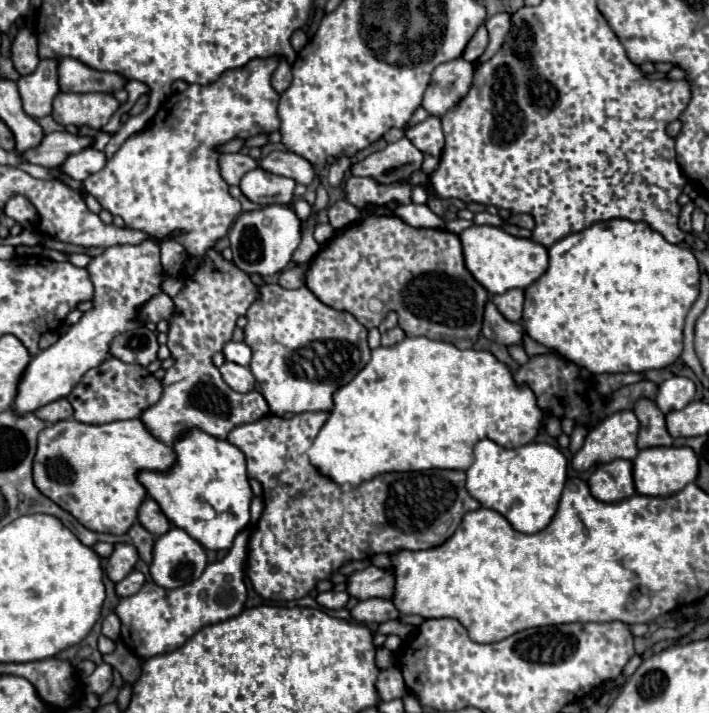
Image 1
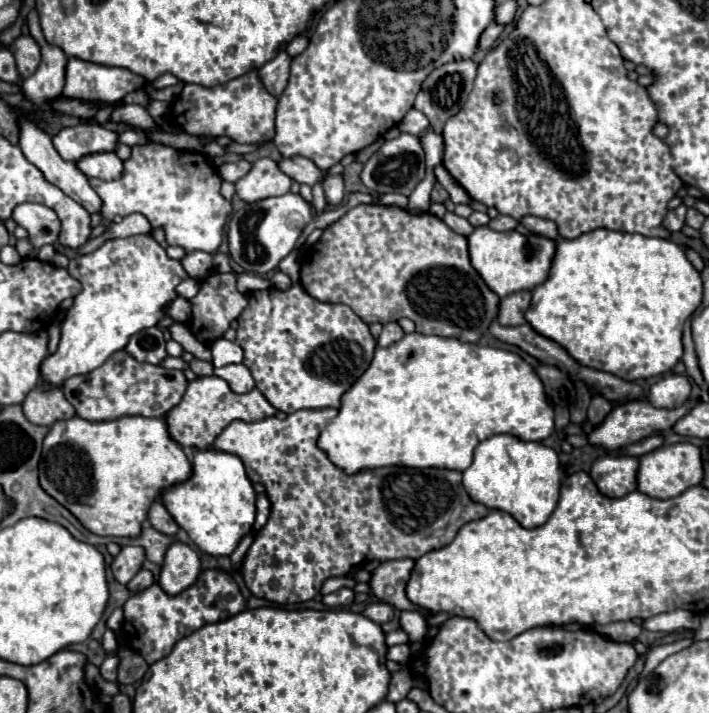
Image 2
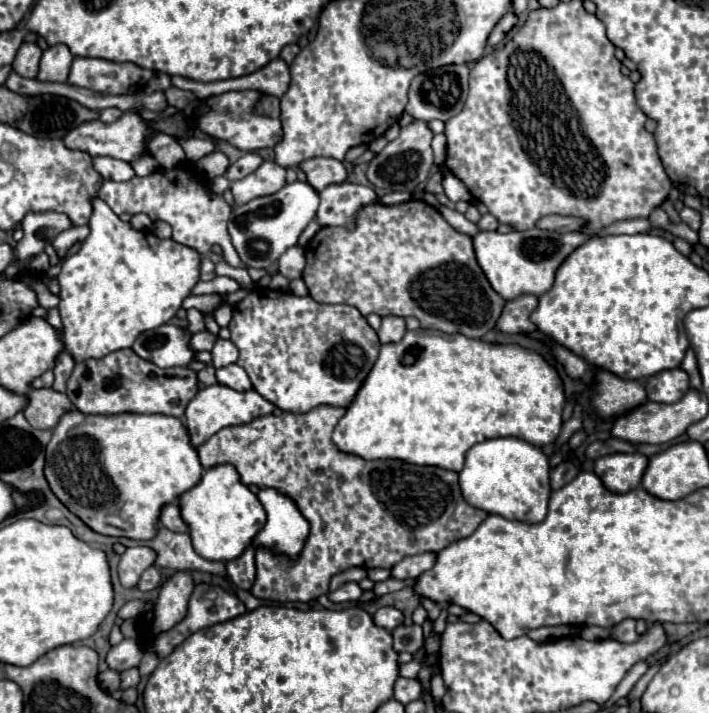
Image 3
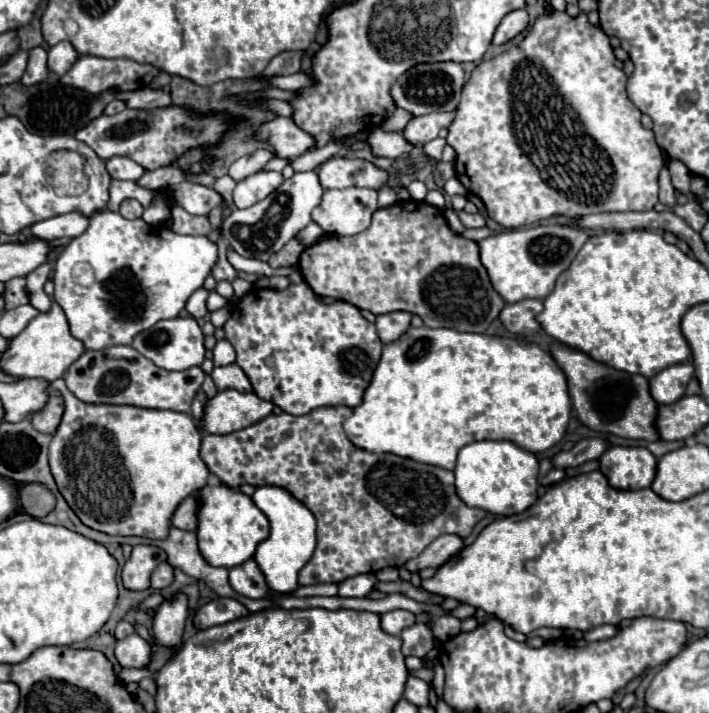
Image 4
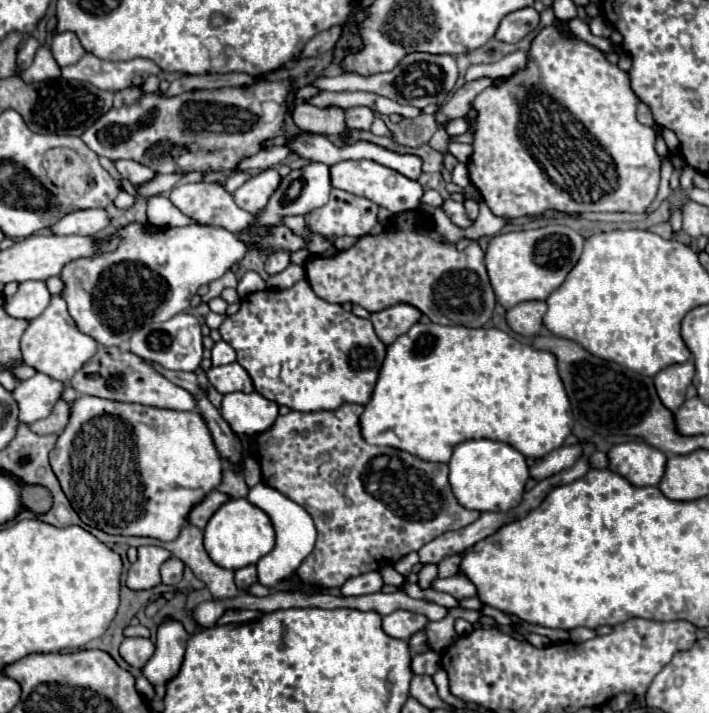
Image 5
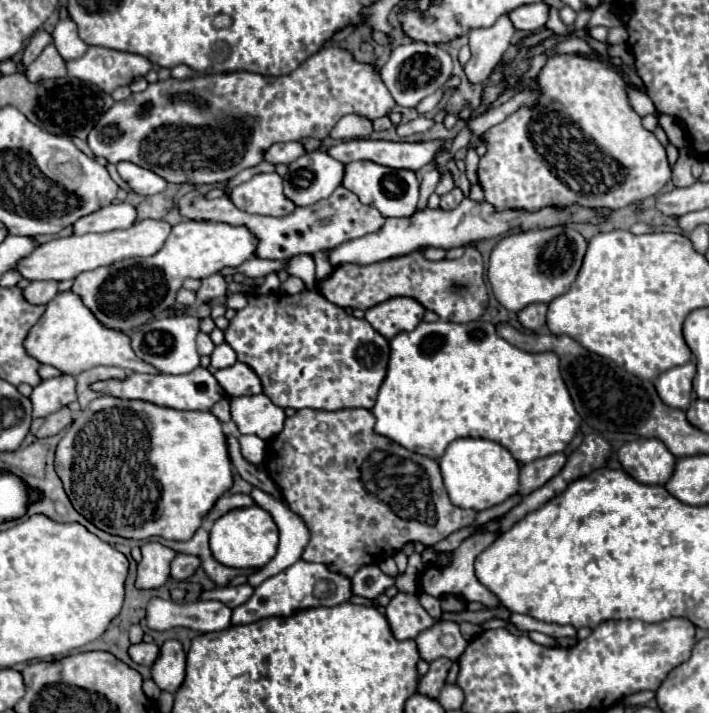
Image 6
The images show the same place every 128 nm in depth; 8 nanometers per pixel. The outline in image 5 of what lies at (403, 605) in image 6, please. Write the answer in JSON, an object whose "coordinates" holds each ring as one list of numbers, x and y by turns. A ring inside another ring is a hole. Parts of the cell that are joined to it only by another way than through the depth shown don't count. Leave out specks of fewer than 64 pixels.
{"coordinates":[[388,564,382,567,379,572,384,584,396,586,398,589,402,588,405,578,398,573,392,565],[396,610,388,616,384,616,382,624,384,624,384,632,388,636,410,640,410,636,414,636,428,624,428,618,422,614,408,612,408,610]]}

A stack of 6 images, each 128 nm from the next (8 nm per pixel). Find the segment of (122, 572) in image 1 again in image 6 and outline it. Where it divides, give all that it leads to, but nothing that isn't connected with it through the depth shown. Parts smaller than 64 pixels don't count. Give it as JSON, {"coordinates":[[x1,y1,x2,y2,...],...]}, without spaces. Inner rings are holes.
{"coordinates":[[148,542,142,546,142,560,138,562,136,588,160,588,170,576,170,562,176,552,160,542]]}

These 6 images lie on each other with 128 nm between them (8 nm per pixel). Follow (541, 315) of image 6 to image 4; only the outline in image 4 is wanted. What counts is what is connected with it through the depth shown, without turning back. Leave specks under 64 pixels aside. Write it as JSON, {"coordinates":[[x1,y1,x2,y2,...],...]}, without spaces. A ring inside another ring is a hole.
{"coordinates":[[522,300,516,304,506,304,500,312,500,320,512,334,530,336,540,330,536,316,542,312,540,300]]}

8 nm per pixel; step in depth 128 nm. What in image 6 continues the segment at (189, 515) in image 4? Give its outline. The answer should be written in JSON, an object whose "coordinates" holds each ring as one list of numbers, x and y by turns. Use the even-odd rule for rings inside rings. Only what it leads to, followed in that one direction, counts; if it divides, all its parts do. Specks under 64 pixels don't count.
{"coordinates":[[224,494,216,504,214,504,214,508,212,508,212,512,208,514,208,522,214,522,214,520,218,520,220,516,224,516,226,512,230,512,230,510,236,510,236,508,248,508,248,506,252,506,254,504,254,500,250,498,250,496,246,496,246,494]]}

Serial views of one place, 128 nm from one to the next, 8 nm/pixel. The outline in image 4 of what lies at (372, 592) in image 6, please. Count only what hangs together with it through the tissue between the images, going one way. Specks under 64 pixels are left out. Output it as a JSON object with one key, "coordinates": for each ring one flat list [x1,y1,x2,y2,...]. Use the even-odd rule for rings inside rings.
{"coordinates":[[360,574,338,584,338,596,342,598,366,598,376,586,374,574]]}

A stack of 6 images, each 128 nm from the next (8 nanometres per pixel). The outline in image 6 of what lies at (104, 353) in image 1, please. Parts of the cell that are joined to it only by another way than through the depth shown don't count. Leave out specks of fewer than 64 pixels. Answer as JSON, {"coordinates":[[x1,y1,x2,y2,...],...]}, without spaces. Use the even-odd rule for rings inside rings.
{"coordinates":[[204,220,182,222,172,228,158,254,82,272,76,276,72,292,82,296,82,302,104,326,130,332,152,318,164,316,174,306,176,292,182,288,186,278,206,278,216,274,220,268,238,266,256,254,256,244,256,236,252,236,252,232,244,226]]}

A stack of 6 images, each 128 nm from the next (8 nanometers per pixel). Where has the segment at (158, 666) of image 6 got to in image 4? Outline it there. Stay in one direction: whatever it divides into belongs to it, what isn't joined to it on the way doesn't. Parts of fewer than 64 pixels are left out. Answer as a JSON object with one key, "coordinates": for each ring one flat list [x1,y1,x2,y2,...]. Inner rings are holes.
{"coordinates":[[178,594,174,600,162,602,154,616,154,638,162,648,176,648,184,636,188,618,188,598],[124,668,120,674,118,674,118,678,122,680,122,682,140,682,142,678,146,678,146,676,154,676,154,672,150,670,150,668,144,668,144,670,136,670,136,668]]}

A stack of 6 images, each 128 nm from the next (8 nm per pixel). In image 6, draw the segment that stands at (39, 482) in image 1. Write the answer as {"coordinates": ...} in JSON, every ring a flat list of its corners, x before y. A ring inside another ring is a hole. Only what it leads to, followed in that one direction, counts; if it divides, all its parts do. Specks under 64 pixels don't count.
{"coordinates":[[102,396,102,398,92,400,88,404,88,408,84,408,76,416,76,420,66,430,66,434,62,436,62,440,56,448,54,466,56,466,60,480,64,482,64,490,68,494,68,498,72,500,72,506,86,520,90,520,94,526,98,526,100,530,104,530,108,534,122,536,122,538,136,538,136,540,144,540,150,536,162,536,166,540,190,540,194,536,196,528,200,528,202,520,212,510,212,504,216,504,216,500,220,496,224,496,232,488,232,482,234,482,234,466,228,456,226,434,222,430,222,422,212,412,182,412,182,410,158,406,158,404,144,402,144,400,122,400,122,398,114,398,114,396]]}

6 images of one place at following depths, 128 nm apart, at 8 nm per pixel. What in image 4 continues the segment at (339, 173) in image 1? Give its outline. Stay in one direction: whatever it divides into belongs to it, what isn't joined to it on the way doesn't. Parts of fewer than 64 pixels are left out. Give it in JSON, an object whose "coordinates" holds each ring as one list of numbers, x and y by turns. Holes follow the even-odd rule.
{"coordinates":[[346,188,346,190,326,190,322,204,314,208,312,220,328,234,352,236,366,230,372,222,372,214,378,210,378,192,370,188]]}

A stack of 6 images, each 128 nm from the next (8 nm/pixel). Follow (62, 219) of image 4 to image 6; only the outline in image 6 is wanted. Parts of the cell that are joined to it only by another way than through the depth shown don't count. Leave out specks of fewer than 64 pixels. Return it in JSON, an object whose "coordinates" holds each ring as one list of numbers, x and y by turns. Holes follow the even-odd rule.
{"coordinates":[[114,202,94,214,80,218,74,224,74,234,122,230,122,228,130,228,134,222,136,222,136,206,128,202]]}

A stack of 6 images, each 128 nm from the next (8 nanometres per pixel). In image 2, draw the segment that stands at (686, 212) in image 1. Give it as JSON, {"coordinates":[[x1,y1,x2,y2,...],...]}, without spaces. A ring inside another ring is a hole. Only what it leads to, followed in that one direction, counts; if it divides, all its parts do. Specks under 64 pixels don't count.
{"coordinates":[[680,204,678,208,670,210,666,216,664,216,664,228,670,230,670,232,676,232,684,226,684,218,686,218,686,206]]}

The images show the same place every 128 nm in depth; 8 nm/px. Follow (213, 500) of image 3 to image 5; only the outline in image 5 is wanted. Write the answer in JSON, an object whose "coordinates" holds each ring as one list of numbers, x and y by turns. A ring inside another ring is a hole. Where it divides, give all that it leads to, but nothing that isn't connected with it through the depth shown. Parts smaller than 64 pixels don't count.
{"coordinates":[[236,498,228,500,208,522,204,528,204,546,208,556,222,568,238,570,250,564,256,564,262,556,266,556,276,544,274,538,274,528,270,518,250,504,246,498]]}

